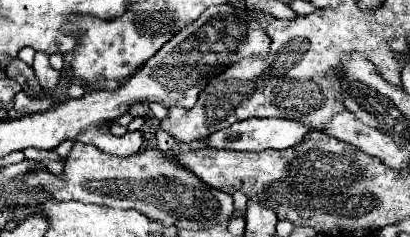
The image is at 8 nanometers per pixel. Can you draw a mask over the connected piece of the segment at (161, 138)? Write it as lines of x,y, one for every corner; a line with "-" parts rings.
161,128
157,130
157,148
161,150
161,152
167,152
167,154
171,154
171,148
173,148
173,144
177,144
175,140
173,140
173,136
167,136

